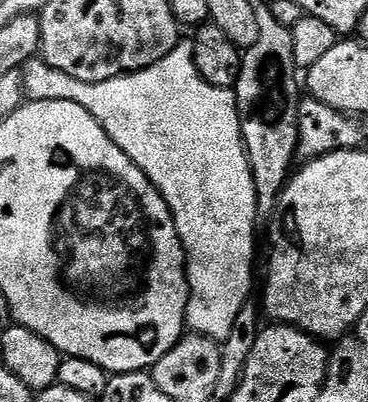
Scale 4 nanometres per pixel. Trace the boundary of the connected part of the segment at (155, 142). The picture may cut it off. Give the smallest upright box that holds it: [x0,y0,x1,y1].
[23,39,259,339]

